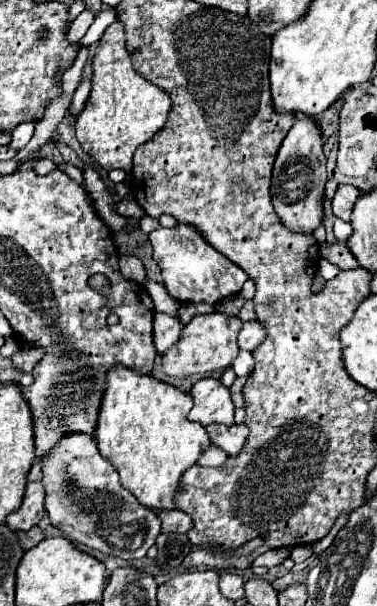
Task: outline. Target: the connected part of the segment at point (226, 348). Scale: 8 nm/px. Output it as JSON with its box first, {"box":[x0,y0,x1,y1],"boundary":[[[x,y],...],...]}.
{"box":[162,313,242,377],"boundary":[[[206,313],[206,315],[194,315],[190,319],[190,323],[184,325],[180,341],[174,345],[174,349],[170,347],[170,351],[166,351],[162,355],[162,369],[164,373],[172,375],[172,377],[188,377],[188,375],[204,375],[210,371],[218,371],[218,369],[226,369],[230,367],[230,363],[238,357],[238,331],[242,329],[242,321],[236,315],[224,315],[224,313]]]}

